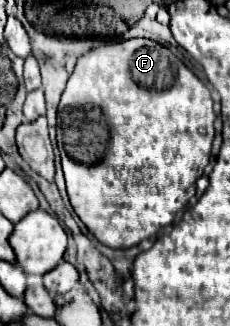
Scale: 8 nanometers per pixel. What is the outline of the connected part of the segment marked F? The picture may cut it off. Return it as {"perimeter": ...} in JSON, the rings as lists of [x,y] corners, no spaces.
{"perimeter":[[[132,38],[124,42],[106,44],[100,48],[94,48],[86,52],[82,58],[78,58],[78,64],[74,68],[74,74],[70,76],[70,82],[62,94],[62,102],[58,106],[58,148],[62,156],[62,168],[68,188],[68,198],[78,214],[78,218],[86,224],[86,228],[108,248],[132,248],[138,246],[146,238],[154,238],[158,228],[170,226],[174,218],[188,206],[190,198],[196,194],[196,180],[204,174],[204,168],[210,160],[210,148],[214,140],[214,110],[212,110],[212,96],[204,82],[200,82],[170,50],[166,50],[162,44],[146,38]]]}

